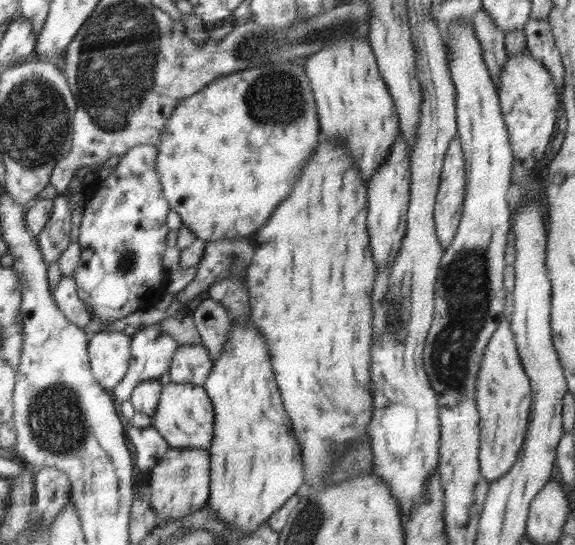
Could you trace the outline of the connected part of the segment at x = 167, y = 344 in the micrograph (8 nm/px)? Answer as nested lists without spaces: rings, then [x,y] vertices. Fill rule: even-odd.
[[[160,323],[142,327],[132,336],[128,370],[112,388],[116,401],[128,401],[132,390],[142,381],[154,379],[170,371],[170,362],[178,350],[178,341],[160,330]]]

